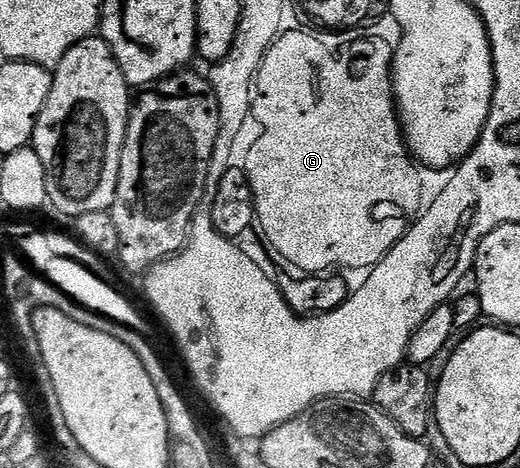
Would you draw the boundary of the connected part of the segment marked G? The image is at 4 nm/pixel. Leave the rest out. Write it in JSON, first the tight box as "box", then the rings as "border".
{"box":[248,20,422,270],"border":[[[384,20],[380,28],[372,28],[372,36],[368,32],[350,32],[348,36],[337,38],[309,38],[301,33],[285,36],[284,40],[276,40],[261,62],[261,69],[256,74],[256,83],[252,94],[256,124],[264,131],[264,140],[252,148],[252,156],[248,156],[248,170],[252,172],[252,185],[256,188],[256,204],[260,204],[260,220],[264,220],[264,228],[260,232],[268,232],[268,244],[272,244],[272,253],[280,266],[290,262],[300,270],[326,270],[330,264],[369,264],[381,260],[390,249],[403,238],[412,227],[422,211],[422,186],[420,177],[422,168],[408,150],[408,142],[400,127],[398,114],[388,100],[388,70],[393,68],[396,60],[392,49],[392,32],[396,32],[397,24],[392,20]]]}

